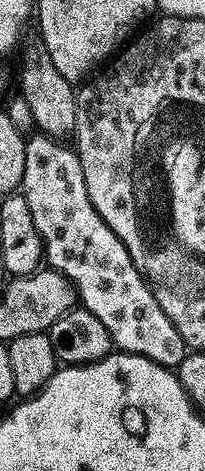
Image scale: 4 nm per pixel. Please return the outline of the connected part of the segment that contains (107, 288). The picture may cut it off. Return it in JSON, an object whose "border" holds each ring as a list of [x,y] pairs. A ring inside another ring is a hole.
{"border":[[[34,133],[26,139],[24,177],[20,188],[24,201],[28,201],[32,221],[36,221],[36,229],[42,238],[45,262],[74,284],[81,306],[100,317],[100,321],[104,321],[104,329],[108,329],[111,344],[119,352],[143,355],[162,367],[176,369],[188,354],[184,337],[180,335],[168,313],[164,313],[164,309],[158,304],[150,284],[132,261],[120,237],[116,237],[116,233],[94,208],[92,197],[88,195],[88,185],[84,181],[84,169],[78,160],[77,150],[73,146],[65,147],[57,141],[57,138],[45,133]]]}

